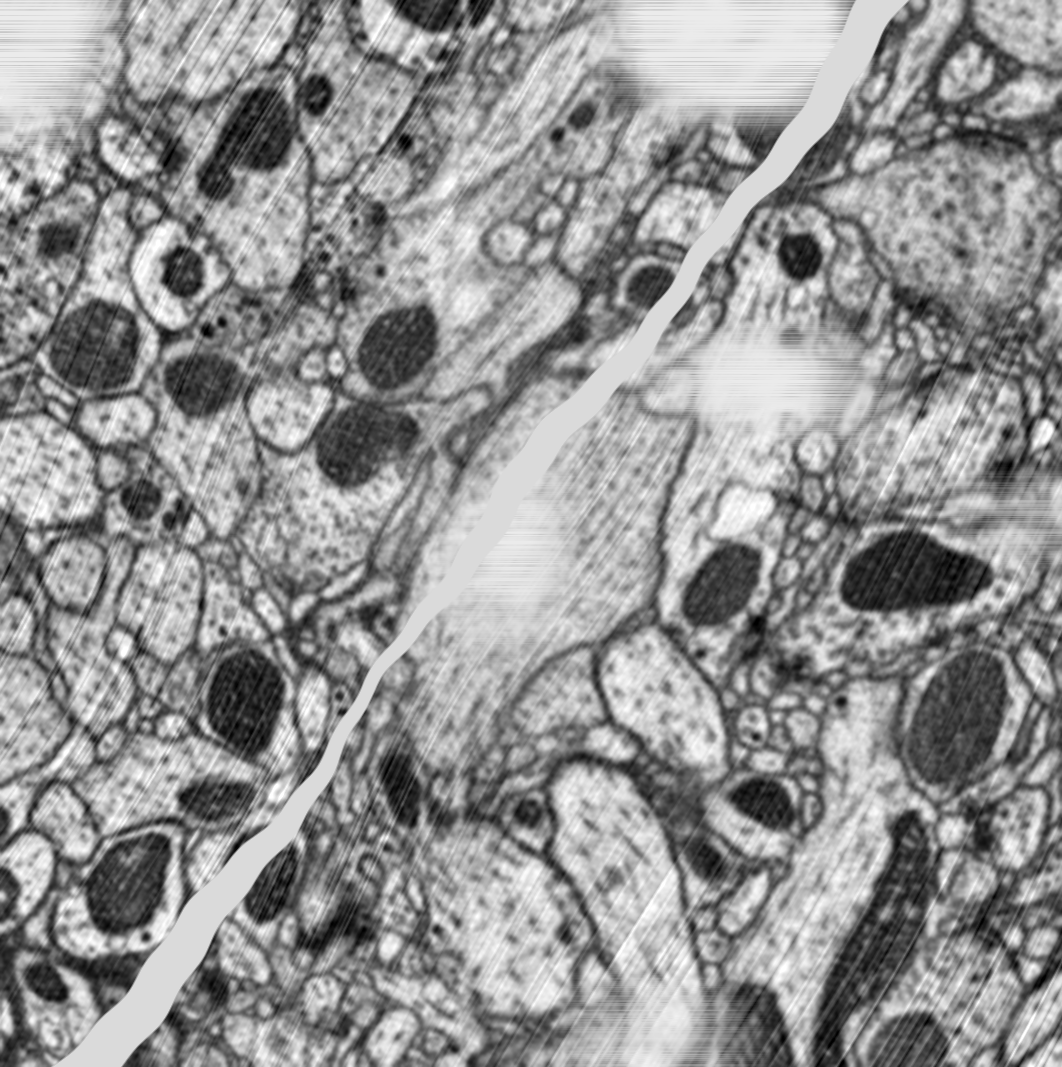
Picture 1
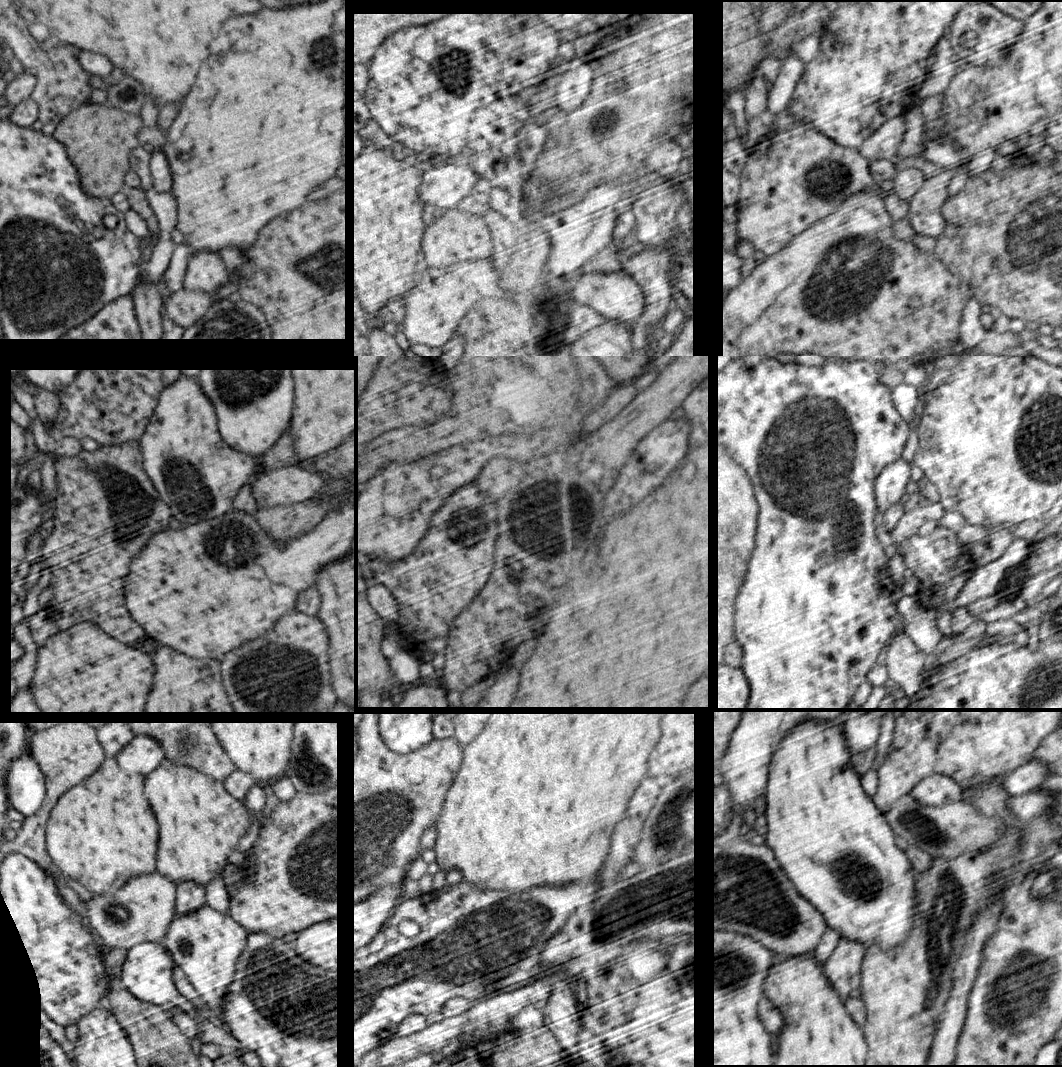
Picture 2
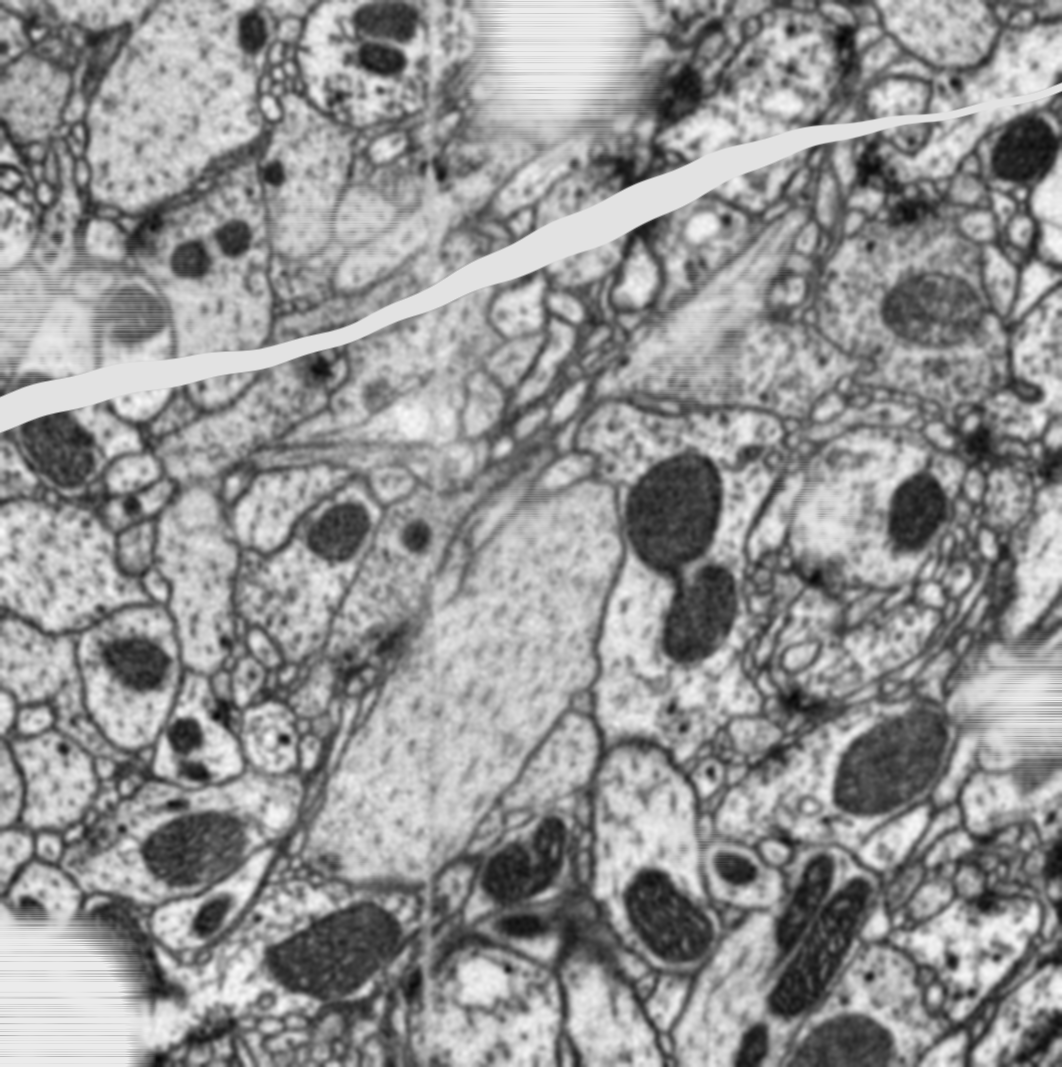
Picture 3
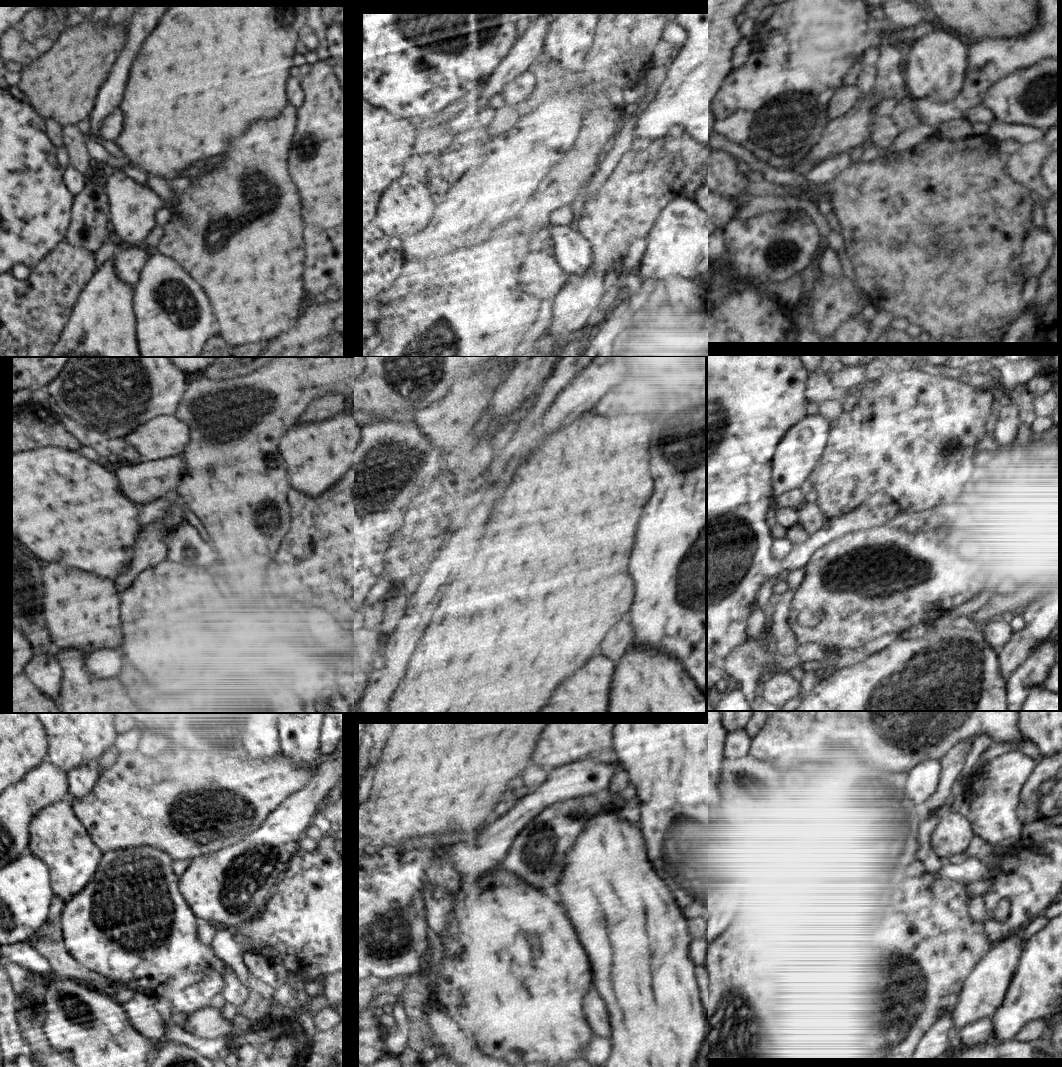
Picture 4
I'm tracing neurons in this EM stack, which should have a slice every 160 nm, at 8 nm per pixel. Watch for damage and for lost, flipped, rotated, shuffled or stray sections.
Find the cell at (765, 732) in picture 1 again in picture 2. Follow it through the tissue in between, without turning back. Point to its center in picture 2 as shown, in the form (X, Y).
(863, 731)

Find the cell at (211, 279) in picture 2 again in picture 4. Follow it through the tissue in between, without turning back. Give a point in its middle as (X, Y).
(132, 207)

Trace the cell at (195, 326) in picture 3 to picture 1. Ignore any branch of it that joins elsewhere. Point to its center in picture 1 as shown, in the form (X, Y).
(238, 175)

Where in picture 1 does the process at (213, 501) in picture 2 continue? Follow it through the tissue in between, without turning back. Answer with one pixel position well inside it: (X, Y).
(105, 341)

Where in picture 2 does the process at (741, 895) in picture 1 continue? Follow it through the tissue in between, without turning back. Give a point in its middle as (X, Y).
(844, 969)

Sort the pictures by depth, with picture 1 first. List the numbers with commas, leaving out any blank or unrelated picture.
1, 4, 3, 2

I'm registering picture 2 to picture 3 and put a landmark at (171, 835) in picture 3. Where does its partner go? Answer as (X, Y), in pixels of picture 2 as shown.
(314, 846)

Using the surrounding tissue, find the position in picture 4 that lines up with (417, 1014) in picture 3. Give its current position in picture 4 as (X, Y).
(460, 990)

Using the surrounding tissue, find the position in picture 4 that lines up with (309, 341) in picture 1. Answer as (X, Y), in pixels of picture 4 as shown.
(345, 364)

